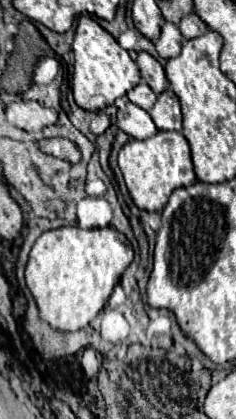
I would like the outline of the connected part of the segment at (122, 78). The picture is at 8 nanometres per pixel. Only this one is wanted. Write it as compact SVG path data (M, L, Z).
M80 16L74 36L74 74L72 74L72 92L74 100L80 108L98 112L106 106L114 104L116 98L126 96L128 90L132 90L140 80L140 70L136 62L130 58L130 54L114 40L112 34L108 34L96 20L90 16Z

